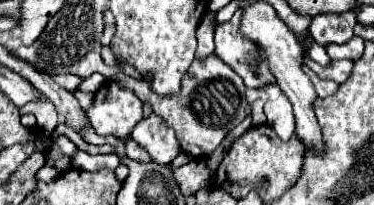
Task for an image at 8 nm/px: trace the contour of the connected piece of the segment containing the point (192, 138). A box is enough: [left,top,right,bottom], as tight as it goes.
[110,56,246,158]

